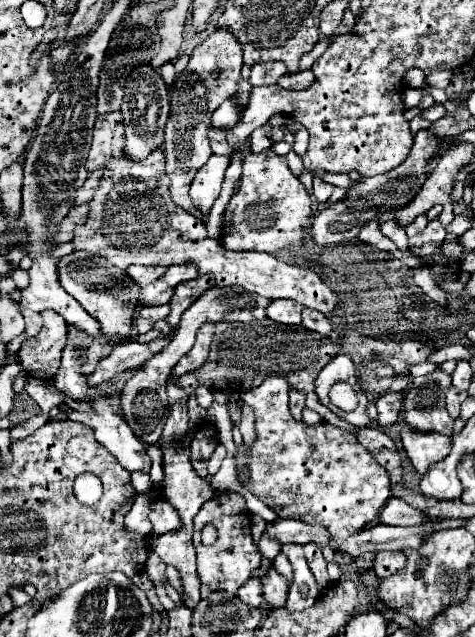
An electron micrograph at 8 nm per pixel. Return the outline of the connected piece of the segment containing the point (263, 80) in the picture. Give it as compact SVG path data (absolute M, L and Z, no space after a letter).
M280 61L257 63L251 69L251 85L273 85L283 75L287 75L287 67Z

